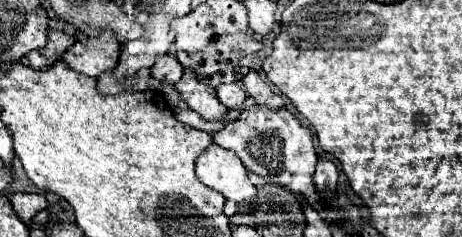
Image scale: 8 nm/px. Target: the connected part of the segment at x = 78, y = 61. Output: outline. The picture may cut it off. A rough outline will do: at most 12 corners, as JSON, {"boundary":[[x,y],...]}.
{"boundary":[[112,31],[74,47],[62,61],[98,77],[118,65],[122,45]]}

